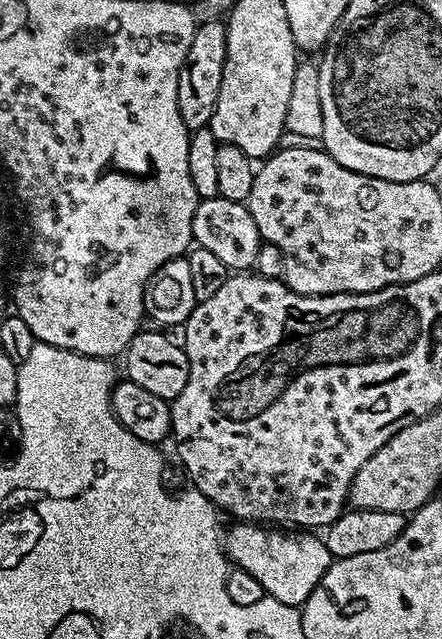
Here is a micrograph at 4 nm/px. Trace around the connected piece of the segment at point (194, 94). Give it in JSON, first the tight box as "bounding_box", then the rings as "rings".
{"bounding_box":[178,20,226,131],"rings":[[[201,20],[194,31],[194,40],[190,42],[190,51],[186,51],[186,63],[178,75],[178,115],[190,131],[207,129],[211,126],[214,107],[218,107],[218,91],[222,91],[222,71],[226,67],[226,31],[223,20]]]}

